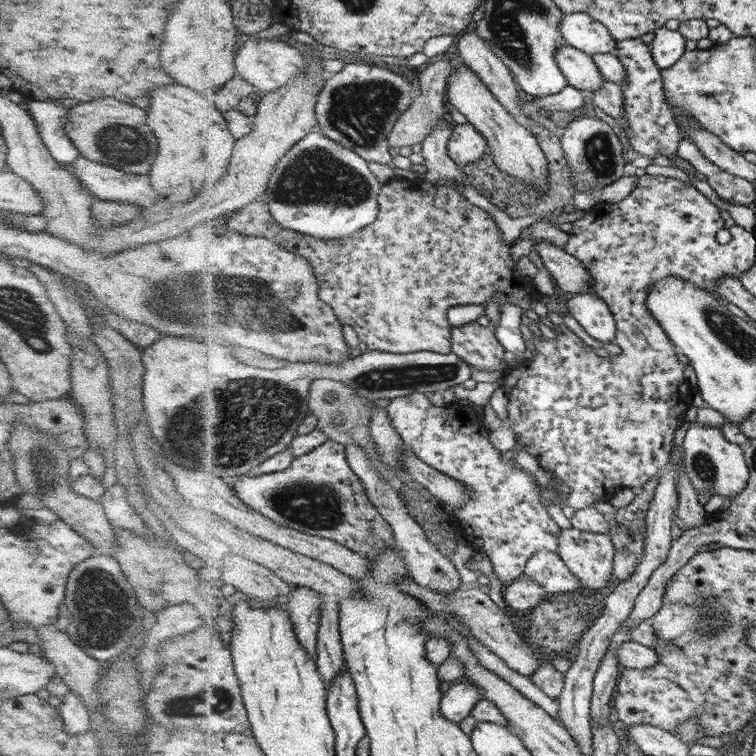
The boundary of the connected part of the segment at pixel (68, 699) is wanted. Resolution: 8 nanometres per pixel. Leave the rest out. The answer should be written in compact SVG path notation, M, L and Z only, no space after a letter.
M70 688L62 698L59 711L68 734L85 733L92 725L87 706L81 701L80 695Z

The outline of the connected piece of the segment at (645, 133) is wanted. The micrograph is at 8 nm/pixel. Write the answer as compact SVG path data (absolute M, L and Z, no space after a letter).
M628 39L617 42L619 48L616 54L620 63L624 64L627 81L623 87L623 98L626 99L626 115L624 122L628 123L626 137L632 150L640 156L677 156L678 145L683 139L674 114L665 98L661 70L656 67L651 56L650 45L641 39Z

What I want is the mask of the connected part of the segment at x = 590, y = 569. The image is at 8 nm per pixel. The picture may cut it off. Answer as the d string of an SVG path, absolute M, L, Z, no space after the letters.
M571 527L561 530L558 541L557 553L572 574L580 579L580 592L596 592L599 588L608 586L607 582L613 574L613 558L616 551L609 535L586 533Z

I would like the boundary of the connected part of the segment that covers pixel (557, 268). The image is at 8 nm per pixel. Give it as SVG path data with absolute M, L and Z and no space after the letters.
M544 239L534 244L533 250L540 255L557 290L569 294L594 292L594 286L591 286L592 272L588 271L588 268L584 267L584 264L580 263L575 255L568 254L565 249Z

